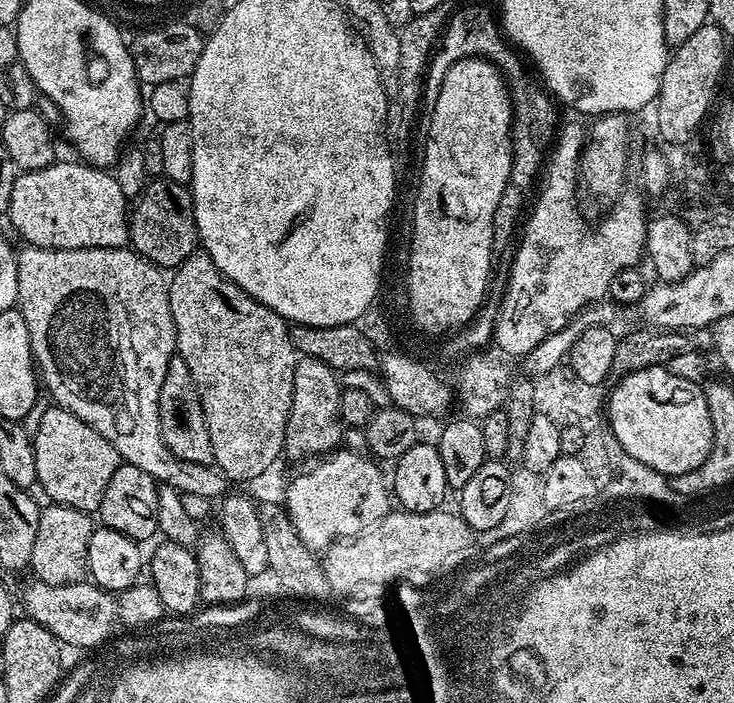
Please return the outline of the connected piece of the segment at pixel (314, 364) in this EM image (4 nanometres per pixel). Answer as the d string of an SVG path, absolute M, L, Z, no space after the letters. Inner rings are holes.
M309 356L297 359L294 370L294 394L286 422L283 455L300 460L303 456L323 458L339 449L344 439L345 425L340 418L342 385L335 368Z

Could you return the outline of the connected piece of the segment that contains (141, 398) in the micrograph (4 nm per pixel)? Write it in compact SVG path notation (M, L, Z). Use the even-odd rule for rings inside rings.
M24 246L24 249L16 252L18 266L18 310L24 316L26 330L30 334L32 343L32 359L38 365L42 384L48 387L48 392L53 396L55 403L68 412L72 412L82 422L86 422L114 450L118 450L121 461L126 464L138 466L138 470L146 470L160 484L174 486L179 492L186 494L202 494L202 498L215 501L223 497L229 491L230 481L219 468L206 464L194 464L179 460L179 458L168 449L162 438L162 422L160 421L160 395L162 394L162 378L166 378L166 370L170 366L170 358L177 355L176 331L174 330L174 318L170 310L170 298L168 297L168 286L166 276L157 265L145 260L139 252L131 247L123 248L33 248Z

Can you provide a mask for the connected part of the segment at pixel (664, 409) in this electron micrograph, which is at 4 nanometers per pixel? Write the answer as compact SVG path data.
M663 366L630 373L616 385L608 400L608 420L624 456L633 456L645 469L653 468L664 478L693 472L706 462L712 453L714 430L699 383L676 377Z

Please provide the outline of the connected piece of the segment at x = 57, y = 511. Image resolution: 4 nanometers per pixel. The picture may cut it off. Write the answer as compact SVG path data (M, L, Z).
M49 503L41 507L38 534L34 537L31 575L50 586L81 583L88 576L88 551L94 531L92 520L93 517L89 513L79 512L70 506Z

